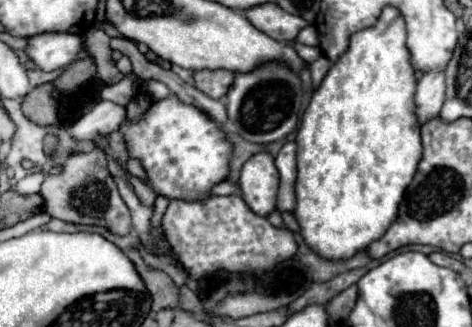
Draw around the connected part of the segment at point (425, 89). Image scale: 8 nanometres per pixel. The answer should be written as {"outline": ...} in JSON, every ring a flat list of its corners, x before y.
{"outline":[[422,75,416,91,416,117,418,125,428,123,440,113,440,107,446,97,446,81,442,75]]}

